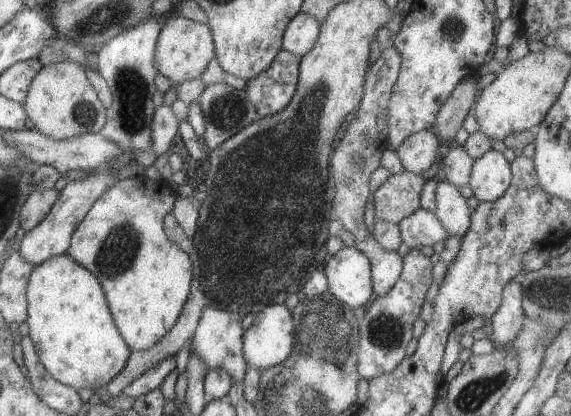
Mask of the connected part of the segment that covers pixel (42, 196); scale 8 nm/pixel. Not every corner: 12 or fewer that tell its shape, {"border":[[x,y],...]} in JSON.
{"border":[[56,189],[33,191],[21,209],[28,233],[59,198]]}

